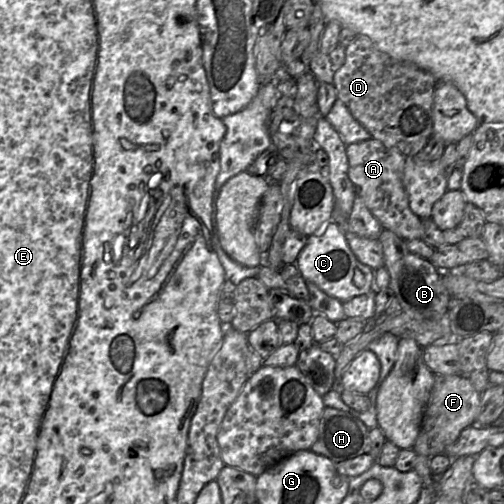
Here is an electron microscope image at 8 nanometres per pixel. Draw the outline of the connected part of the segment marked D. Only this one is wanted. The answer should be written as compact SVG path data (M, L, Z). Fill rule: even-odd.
M365 35L345 49L345 62L335 71L333 85L338 99L350 110L354 118L364 126L371 137L386 147L397 149L406 157L419 154L433 135L433 97L438 80L427 70L404 58L394 57L382 50Z

